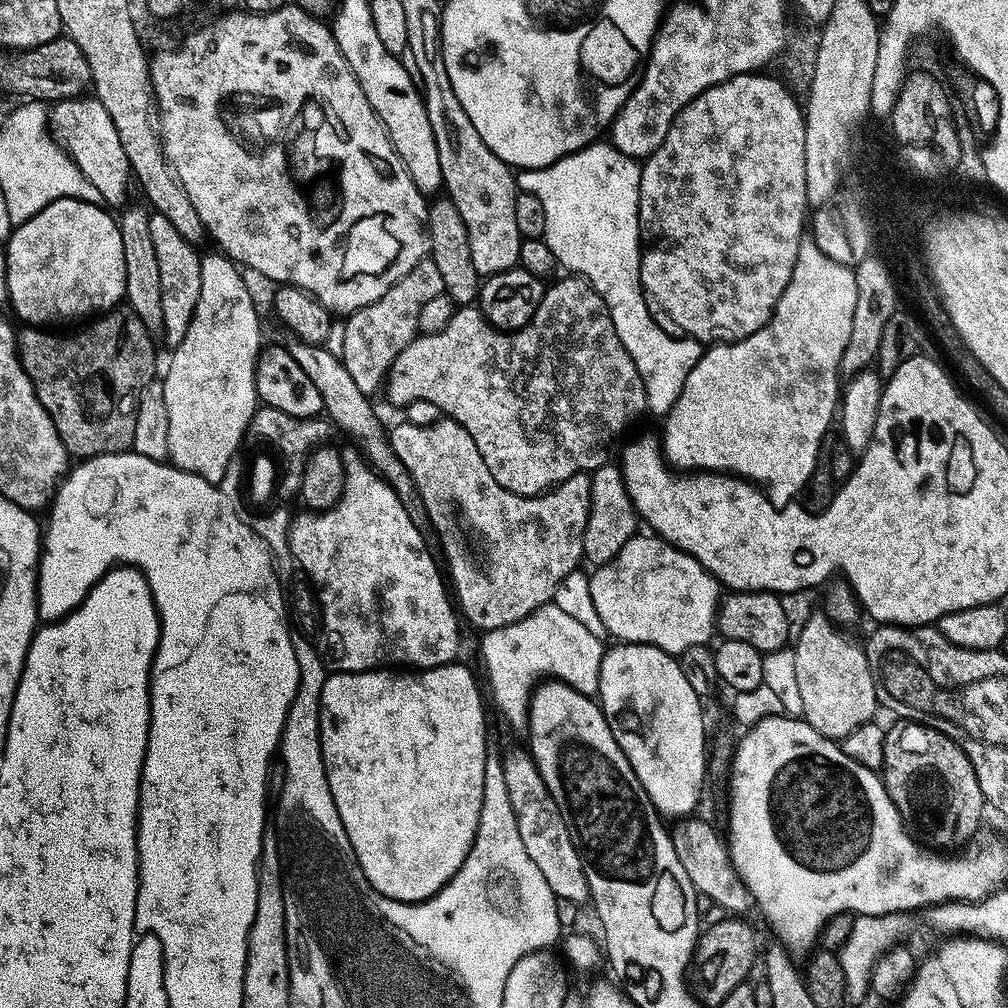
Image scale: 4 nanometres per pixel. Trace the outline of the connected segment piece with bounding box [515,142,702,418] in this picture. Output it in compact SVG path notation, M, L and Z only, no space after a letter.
M593 142L586 148L580 148L577 152L571 152L569 156L563 156L561 160L546 166L545 168L525 168L515 173L516 186L519 191L533 192L538 198L538 202L542 202L542 210L544 211L544 234L542 239L550 246L550 250L554 250L554 258L557 265L561 269L567 270L569 273L575 274L588 281L592 285L592 289L603 298L608 307L610 318L614 322L614 330L618 330L618 338L622 342L622 346L626 346L626 350L630 354L630 358L634 358L634 366L638 366L638 374L644 383L646 390L646 398L648 399L648 412L651 415L664 418L674 406L676 399L682 394L683 383L686 382L687 375L690 374L695 364L698 362L702 345L699 340L691 338L681 338L679 335L671 336L668 332L660 329L658 321L652 317L653 309L650 307L649 301L644 295L644 289L640 287L640 215L638 214L638 190L640 189L640 170L641 165L638 163L637 157L627 156L619 152L610 142Z

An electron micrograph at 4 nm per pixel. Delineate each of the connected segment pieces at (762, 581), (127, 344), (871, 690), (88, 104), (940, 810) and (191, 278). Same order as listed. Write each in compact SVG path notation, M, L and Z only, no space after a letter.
M640 436L625 446L622 471L637 517L643 523L645 520L652 527L649 529L661 540L690 554L725 589L781 594L813 587L812 516L806 509L799 508L798 503L776 507L755 483L736 475L673 474L661 451L661 441L656 436Z
M117 306L103 313L102 320L104 336L108 340L100 340L100 332L96 328L64 336L61 340L54 333L48 332L52 330L40 326L24 326L18 332L18 351L26 374L38 394L38 402L42 402L46 414L50 414L68 455L72 458L129 451L134 442L136 409L140 397L158 376L153 333L144 325L140 315L133 312L131 307Z
M816 610L802 634L794 640L794 670L798 674L798 694L802 697L802 717L818 734L837 742L846 734L869 723L878 712L876 683L868 668L868 656L855 644L843 627L837 626L823 611Z
M95 98L84 99L57 100L51 105L51 135L93 184L94 190L102 194L105 205L123 205L123 200L128 196L128 180L130 184L134 176L133 166L128 165L129 149L122 138L118 138L118 130L114 130L114 122L110 114L106 114L106 106L102 106L102 102Z
M897 719L895 723L884 734L882 779L898 814L925 845L935 846L940 850L955 849L952 848L955 844L967 845L971 841L968 839L979 830L980 819L984 816L984 808L986 809L982 786L978 786L978 774L974 774L970 758L964 753L962 746L958 746L958 742L930 726L915 724L913 720Z
M151 213L148 220L150 240L154 243L154 252L158 257L158 270L161 276L164 334L166 334L167 347L173 348L185 337L190 318L193 317L194 309L198 304L201 290L201 255L188 240L182 238L182 234L178 233L178 230L164 216Z

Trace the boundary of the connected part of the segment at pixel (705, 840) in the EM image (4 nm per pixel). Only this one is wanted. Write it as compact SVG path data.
M684 818L675 829L671 829L674 854L678 854L678 862L682 862L682 870L690 877L690 882L696 887L697 893L708 900L713 900L720 908L725 908L728 914L744 914L749 907L753 907L752 895L748 887L742 882L740 875L728 856L728 847L723 835L716 833L716 828L708 820Z

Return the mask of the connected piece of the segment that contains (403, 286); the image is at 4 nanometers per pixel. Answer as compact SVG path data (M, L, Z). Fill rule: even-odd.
M420 258L417 259L414 270L410 270L398 283L390 286L390 290L386 290L382 298L378 298L370 306L362 306L343 321L346 338L342 338L342 359L358 390L369 394L375 394L379 388L381 391L394 358L398 358L403 348L418 335L420 308L444 291L444 279L438 266L434 266L430 258Z

